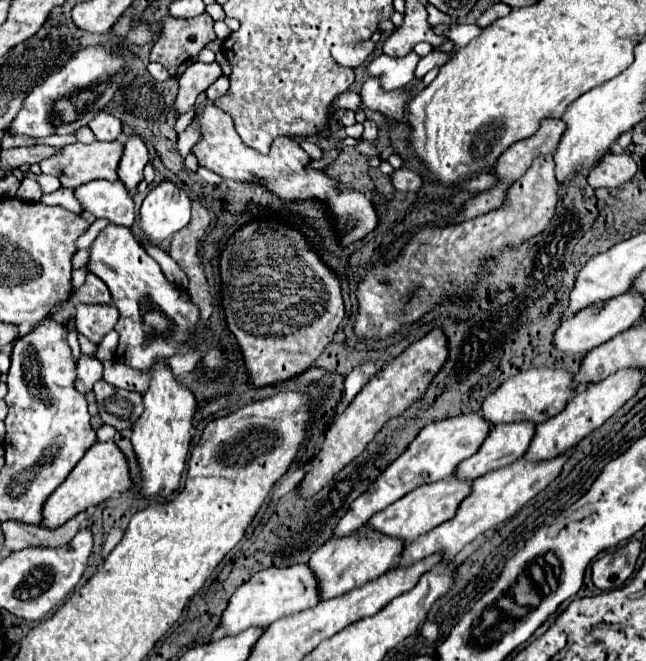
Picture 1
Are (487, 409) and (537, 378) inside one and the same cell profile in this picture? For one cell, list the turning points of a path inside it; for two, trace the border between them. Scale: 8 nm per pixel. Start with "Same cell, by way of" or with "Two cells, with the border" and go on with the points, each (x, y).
Same cell, by way of (510, 393)

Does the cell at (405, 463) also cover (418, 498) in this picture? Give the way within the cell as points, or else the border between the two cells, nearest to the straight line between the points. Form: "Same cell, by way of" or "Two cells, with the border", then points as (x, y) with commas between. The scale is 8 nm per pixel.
Two cells, with the border (365, 526), (365, 523), (375, 513), (382, 511), (391, 503), (401, 500), (413, 489), (454, 476)

